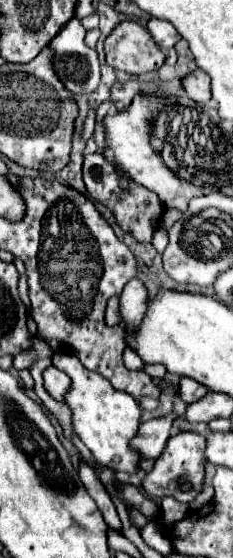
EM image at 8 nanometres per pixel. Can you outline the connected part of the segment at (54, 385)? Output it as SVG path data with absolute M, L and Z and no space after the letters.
M51 365L49 369L45 369L43 379L45 379L45 391L47 391L53 399L57 399L57 401L61 401L63 395L67 395L67 387L71 387L69 375L63 373L63 371L59 371L59 369L53 367L53 365Z

